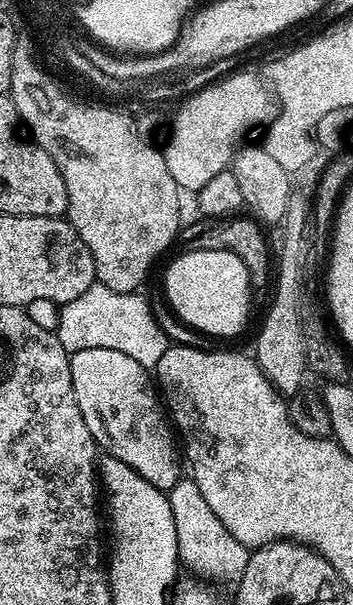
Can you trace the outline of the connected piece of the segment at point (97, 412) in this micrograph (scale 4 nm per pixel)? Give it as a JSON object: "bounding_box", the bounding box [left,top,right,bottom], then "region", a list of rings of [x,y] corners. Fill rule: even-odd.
{"bounding_box":[71,348,182,490],"region":[[[82,348],[82,352],[71,355],[71,360],[74,400],[78,400],[82,420],[86,420],[97,447],[107,457],[130,464],[154,488],[172,490],[182,479],[182,454],[153,375],[138,360],[130,360],[123,348]]]}

